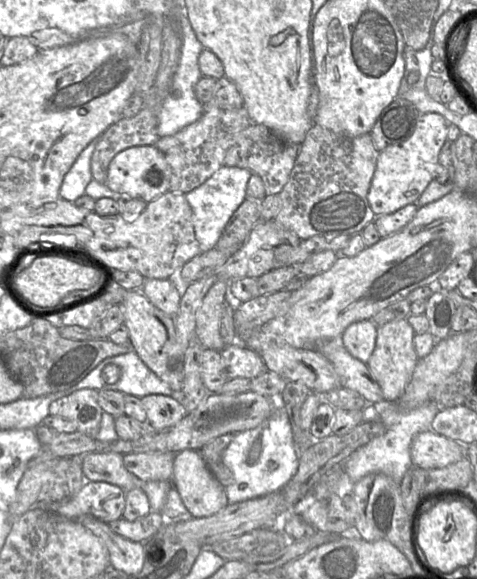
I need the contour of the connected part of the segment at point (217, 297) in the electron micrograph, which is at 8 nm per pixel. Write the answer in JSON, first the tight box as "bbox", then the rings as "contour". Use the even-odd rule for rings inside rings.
{"bbox":[195,281,229,352],"contour":[[[218,281],[208,290],[197,309],[195,336],[207,349],[221,352],[226,347],[219,323],[228,297],[229,281]]]}

